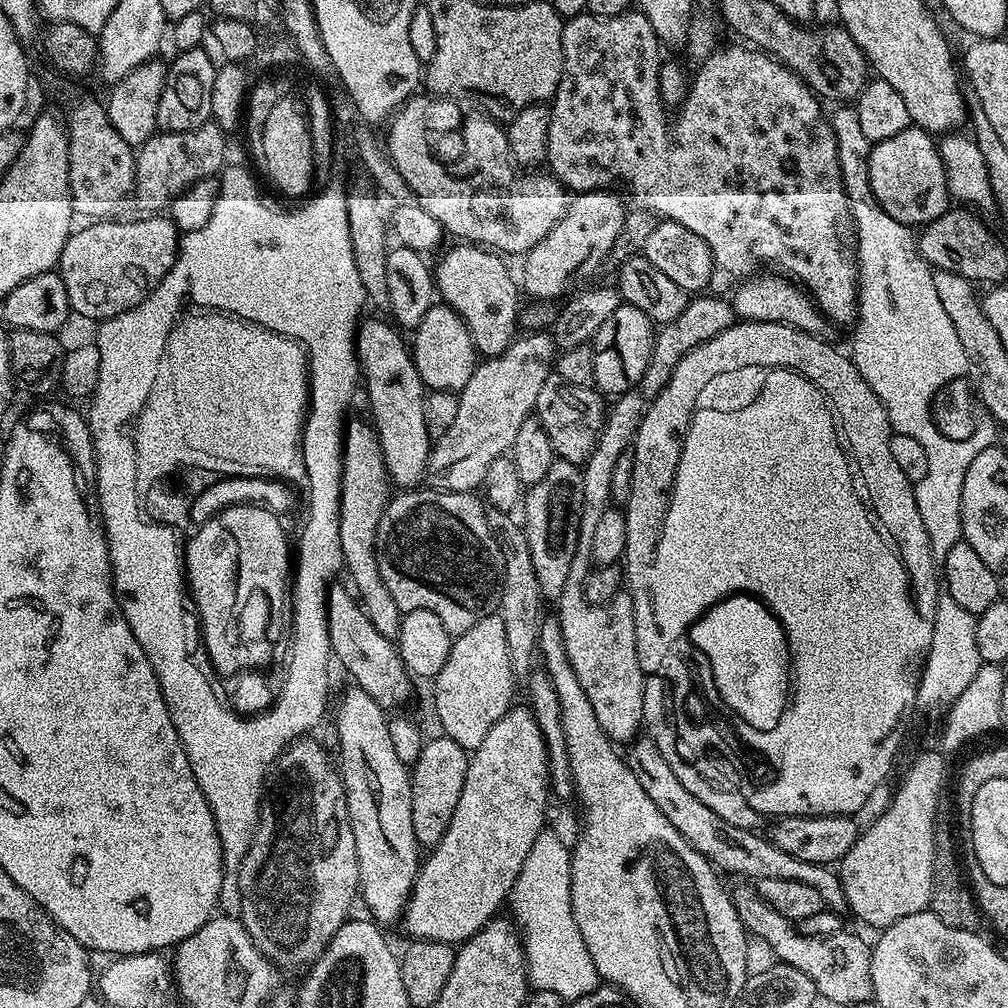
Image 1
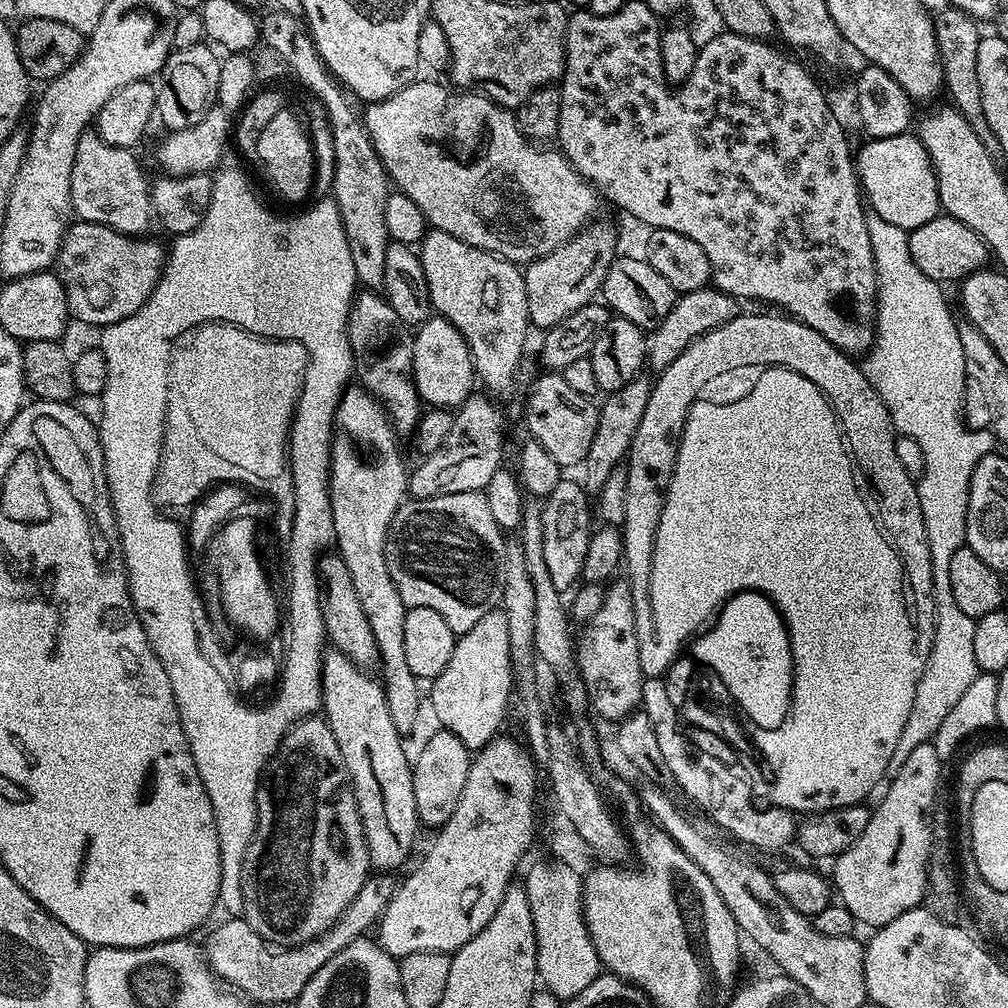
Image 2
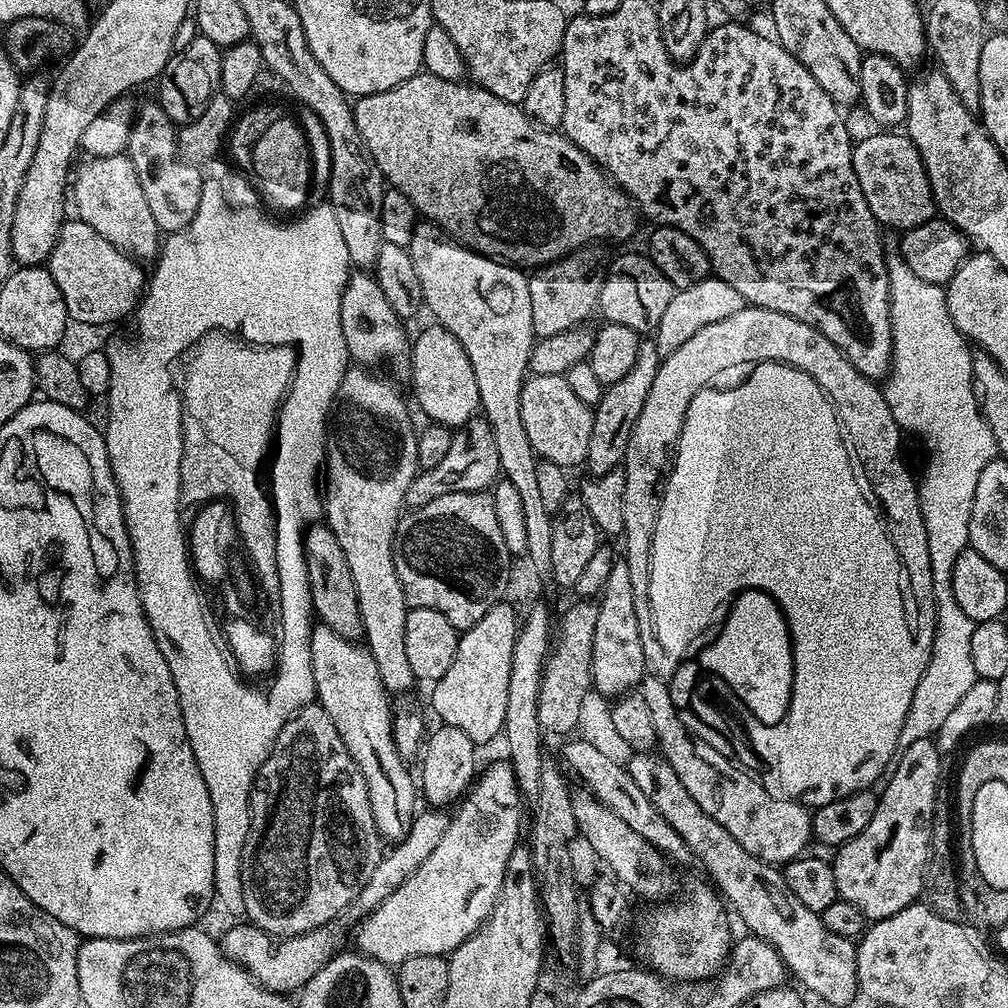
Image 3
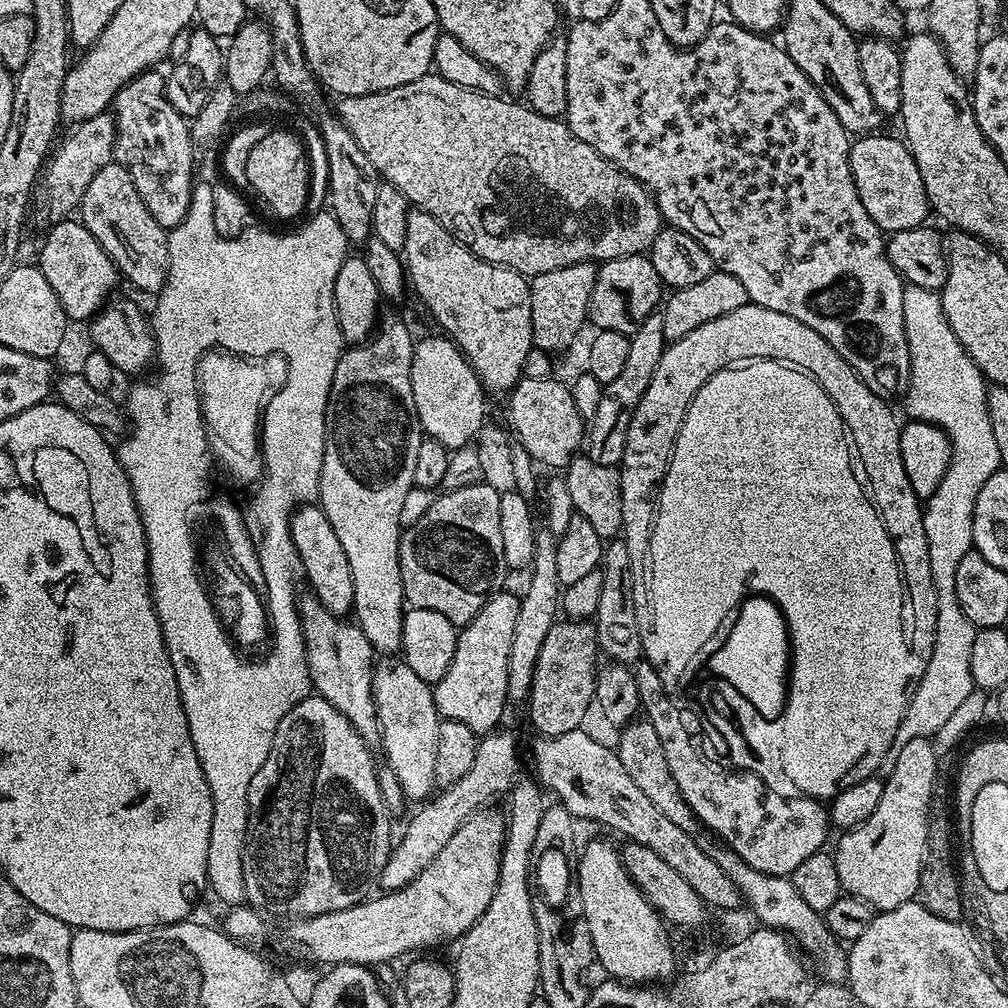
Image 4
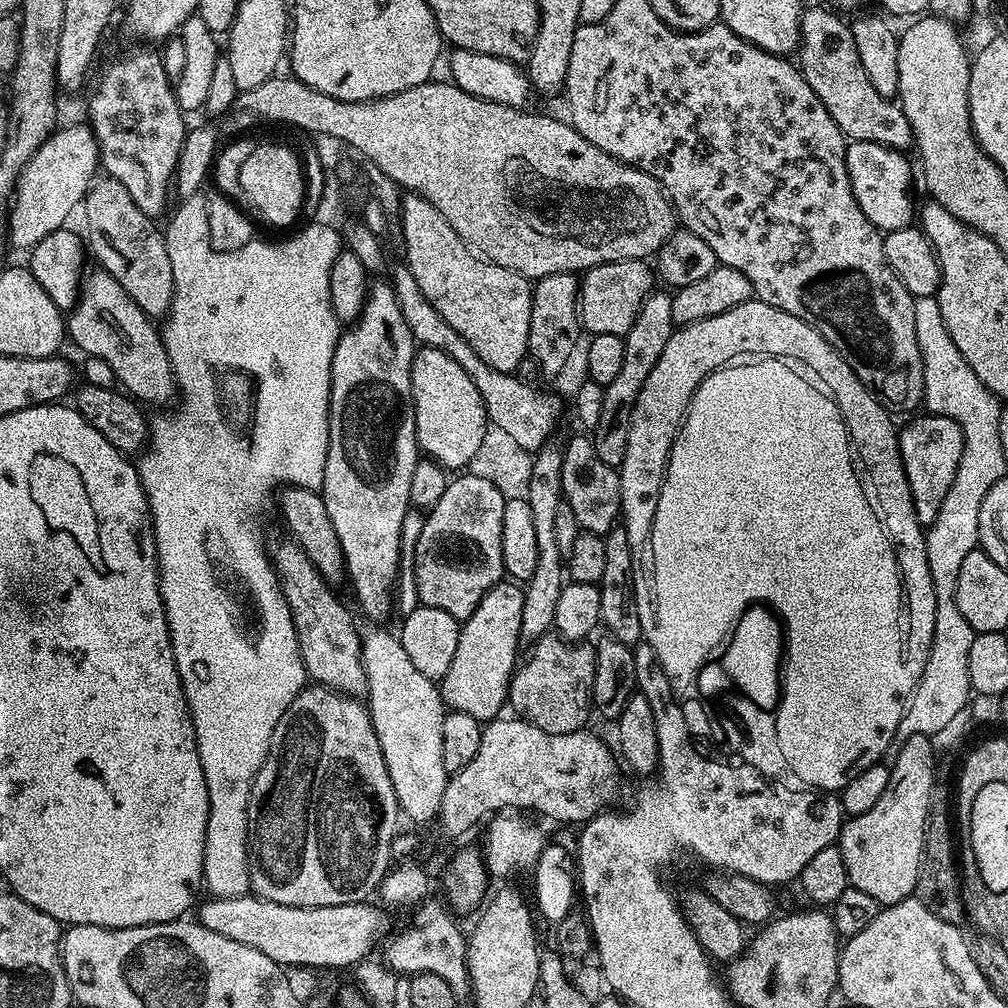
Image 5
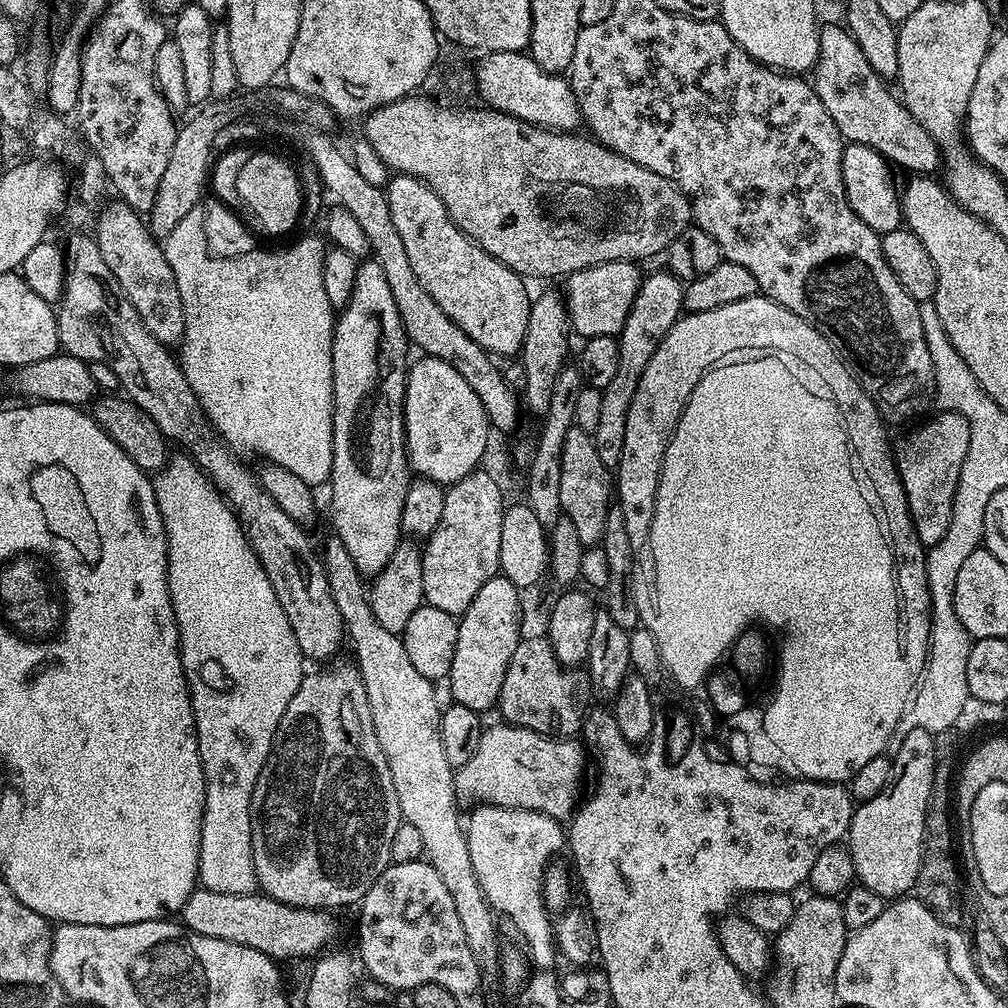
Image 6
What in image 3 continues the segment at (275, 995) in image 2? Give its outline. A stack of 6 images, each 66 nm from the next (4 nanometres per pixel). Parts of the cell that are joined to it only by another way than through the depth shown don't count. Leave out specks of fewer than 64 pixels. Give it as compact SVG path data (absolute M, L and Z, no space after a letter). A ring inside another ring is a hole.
M440 810L427 811L421 811L413 819L406 838L393 843L389 852L387 849L378 866L374 866L374 874L370 874L366 886L362 886L358 898L354 898L354 902L350 902L350 906L342 910L342 914L310 930L305 936L286 936L277 940L251 922L233 923L236 925L225 934L224 940L222 936L225 956L245 968L262 987L271 992L292 994L303 988L306 982L310 982L310 978L314 978L314 974L318 974L318 970L322 970L322 966L326 966L326 962L330 962L333 956L340 955L347 945L344 943L347 940L349 943L356 925L375 908L382 906L382 902L386 902L386 898L390 898L390 894L394 894L394 890L398 890L398 886L402 886L402 882L406 882L406 878L410 878L410 874L414 874L414 870L418 870L418 866L422 866L426 858L430 858L434 846L438 846L442 834L448 829L449 817Z

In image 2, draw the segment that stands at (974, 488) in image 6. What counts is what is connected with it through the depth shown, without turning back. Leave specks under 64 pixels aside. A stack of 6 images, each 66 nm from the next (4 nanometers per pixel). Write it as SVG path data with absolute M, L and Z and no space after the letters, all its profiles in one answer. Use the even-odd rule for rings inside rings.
M875 214L868 216L868 229L876 267L876 338L863 357L862 371L870 386L874 386L878 398L882 398L888 407L893 428L901 437L909 436L924 455L924 473L918 476L916 489L932 563L932 597L936 603L936 633L932 649L940 656L944 652L944 596L948 596L950 562L955 552L965 547L970 478L974 474L974 466L978 466L983 456L989 455L990 436L987 431L971 432L964 425L964 388L967 389L969 383L962 338L958 338L958 320L952 317L944 301L944 292L940 289L943 287L926 278L926 274L914 266L914 258L910 258L909 229L893 226Z

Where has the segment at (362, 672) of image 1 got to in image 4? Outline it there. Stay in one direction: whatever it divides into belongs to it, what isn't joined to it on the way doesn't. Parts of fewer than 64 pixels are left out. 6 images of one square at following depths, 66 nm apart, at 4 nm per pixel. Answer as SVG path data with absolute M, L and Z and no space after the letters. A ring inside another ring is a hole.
M319 503L301 504L292 514L290 522L290 534L294 546L298 550L298 558L302 569L302 576L308 579L311 595L318 598L318 602L322 602L322 606L326 606L326 610L330 610L330 614L335 616L347 617L352 612L352 603L354 602L354 577L350 574L350 558L346 558L346 550L342 550L342 542L338 538L338 534L334 534L334 526L330 526L330 518L326 518L324 509Z

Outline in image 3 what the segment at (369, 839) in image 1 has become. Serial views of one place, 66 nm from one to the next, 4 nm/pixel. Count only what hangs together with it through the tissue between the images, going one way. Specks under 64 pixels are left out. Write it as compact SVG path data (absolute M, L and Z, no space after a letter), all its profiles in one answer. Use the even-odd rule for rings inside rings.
M317 623L310 634L310 666L314 666L316 700L322 710L330 714L330 722L338 726L350 758L354 758L358 770L362 770L381 841L398 842L406 838L418 812L418 784L396 750L392 734L394 710L388 706L390 693L380 681L370 650L363 643L334 634L328 624Z

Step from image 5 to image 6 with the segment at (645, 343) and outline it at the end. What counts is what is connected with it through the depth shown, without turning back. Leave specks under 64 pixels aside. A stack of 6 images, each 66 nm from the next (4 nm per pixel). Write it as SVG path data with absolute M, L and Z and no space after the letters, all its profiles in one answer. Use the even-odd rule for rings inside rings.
M667 270L652 272L643 277L640 289L634 298L634 306L630 306L630 314L626 314L626 322L619 334L618 374L614 374L610 386L602 390L602 411L598 417L598 430L591 433L594 446L598 450L598 458L609 470L620 466L622 446L626 446L626 414L630 410L630 402L634 402L634 394L638 390L638 382L654 358L654 350L666 338L666 334L684 312L685 285L677 276Z

